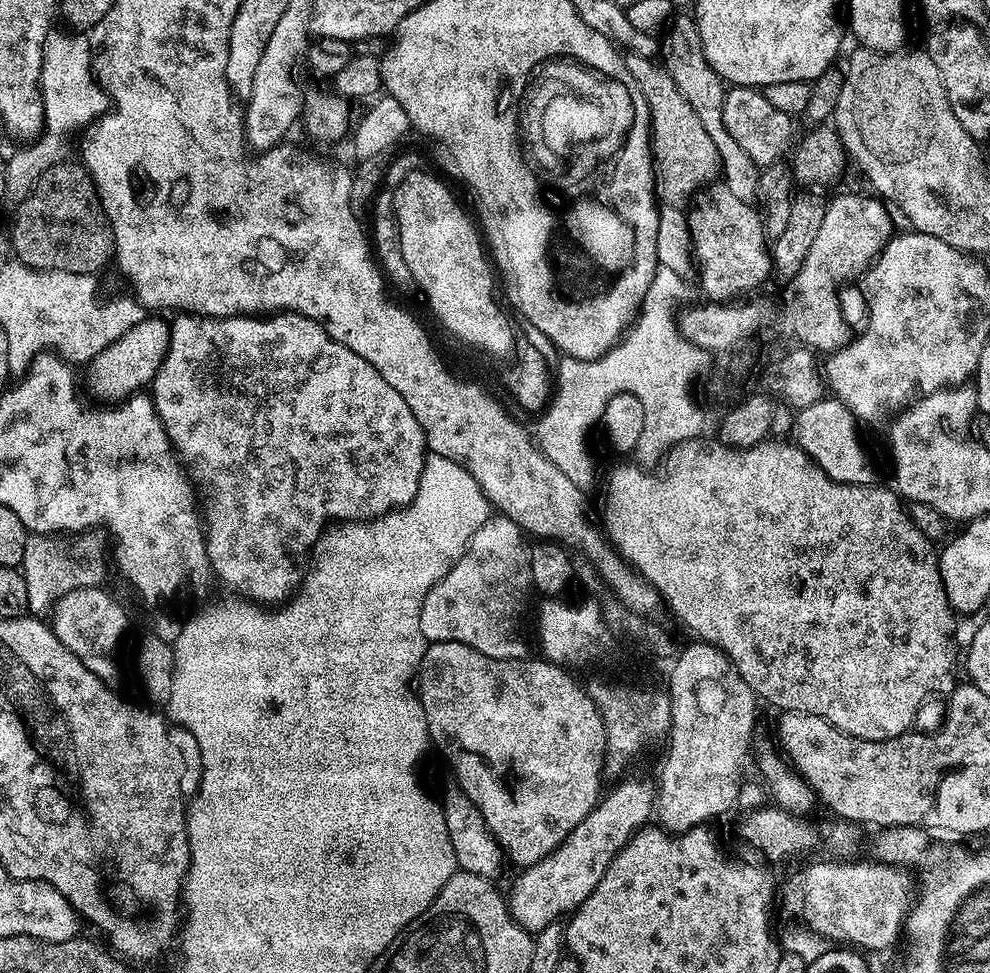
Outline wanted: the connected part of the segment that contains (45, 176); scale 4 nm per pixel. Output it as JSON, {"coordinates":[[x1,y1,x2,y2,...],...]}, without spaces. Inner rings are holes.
{"coordinates":[[61,162,51,165,42,172,38,182,30,190,29,197,11,213,12,248,19,263,37,268,43,272,73,272,74,274,96,274,113,259,114,245,112,228,108,224,108,215,100,205,96,193,96,183,92,180,84,165,79,162]]}

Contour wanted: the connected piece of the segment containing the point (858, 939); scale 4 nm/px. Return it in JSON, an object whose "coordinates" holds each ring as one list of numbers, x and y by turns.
{"coordinates":[[824,860,821,864,812,864,809,868,804,868,800,872,800,884,796,880,792,880,788,885,783,885,782,888,782,904,784,900,784,908,789,912,790,915,796,916,801,912,802,915,808,919,807,927,811,929,813,933,819,934,824,938,825,941,831,942,831,940,837,940,837,945,840,946,851,946,856,950,863,950,865,953,868,952,880,952,883,948,888,948,896,939,901,939,902,929,904,927,904,921,908,918,908,913,914,903,914,892,912,896,912,880,907,876,903,867,894,864,881,864,879,862,871,862,867,864,864,860,856,860,853,864,835,864,832,860]]}

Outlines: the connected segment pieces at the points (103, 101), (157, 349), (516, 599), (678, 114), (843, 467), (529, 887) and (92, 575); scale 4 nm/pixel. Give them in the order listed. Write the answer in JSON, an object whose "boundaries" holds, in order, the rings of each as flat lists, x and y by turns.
{"boundaries":[[[53,28,47,32,43,42,42,70,40,71,40,93,43,96,44,138,49,144,64,145,69,143,70,134,76,129,83,129,92,120,104,115,110,107,107,92,97,84,95,73,92,70,92,41,83,33,69,32,70,34]],[[146,316,139,324,94,357,88,368,88,388,102,402,119,402,147,387,156,376,169,344,169,323]],[[499,514,478,528,458,563,426,594,420,615,425,641,462,642,495,660,521,660,529,655,521,632,534,585,524,539,523,529]],[[624,56,625,73,632,75,640,93,646,98,652,115,651,156,655,161,656,193,660,204,684,206,701,188,713,183,721,175,720,155,714,146,714,138,706,134,694,106,686,102,682,90,670,78,663,66,651,56]],[[821,398,818,402,799,409,795,416,791,439,826,475,843,484,872,484,875,481,876,468,856,433,856,415,841,400]],[[621,779,613,792,605,791,597,807,570,830,570,834,558,845,546,858,538,863,531,864,529,868,519,873,516,885,512,893,507,893,506,903,510,914,527,932,537,933,546,926,557,923,561,918,567,917,576,911,576,908,593,892,602,882,602,874,610,866,612,859,617,856,626,846,626,842,637,832,649,823,648,815,654,812,654,801,657,799,657,789,651,784,639,784,636,780]],[[89,530,81,535,76,546,67,547,60,542,59,537,47,533,29,533,24,544,23,562,20,571,23,574,23,581,26,582,26,594,28,602,28,612,34,616,42,616,49,613,54,604,66,594,80,588,97,588,105,582,106,558,104,556,103,535,94,530]]]}

